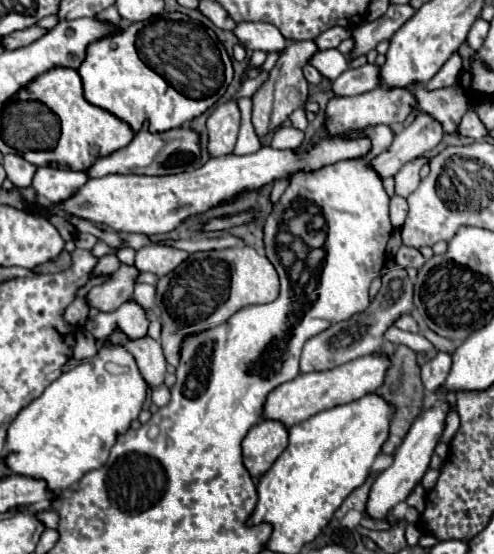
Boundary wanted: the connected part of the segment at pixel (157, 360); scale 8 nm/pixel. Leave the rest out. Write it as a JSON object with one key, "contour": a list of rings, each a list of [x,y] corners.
{"contour":[[[113,334],[111,342],[113,344],[123,342],[125,348],[135,356],[137,366],[141,370],[141,376],[145,378],[149,388],[157,388],[163,384],[167,362],[165,362],[161,344],[157,340],[153,340],[149,336],[145,336],[141,340],[127,340],[123,334]]]}

